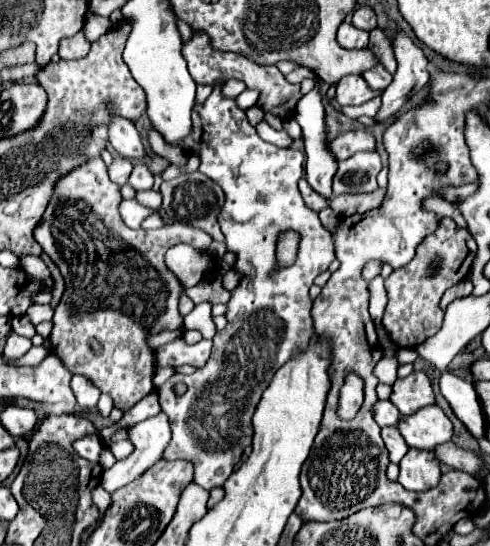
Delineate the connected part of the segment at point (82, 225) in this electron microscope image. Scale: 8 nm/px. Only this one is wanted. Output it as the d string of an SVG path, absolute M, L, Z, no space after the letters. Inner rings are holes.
M91 159L91 163L71 171L71 175L65 175L63 181L57 183L55 195L35 229L35 239L65 279L65 291L55 307L53 331L49 335L51 353L59 357L73 375L87 377L101 393L107 393L113 399L113 407L127 413L153 389L155 351L149 347L149 337L183 325L177 311L183 285L167 269L165 253L177 243L206 251L213 239L205 231L185 223L171 223L155 231L129 229L119 215L119 203L119 185L111 183L103 159Z

